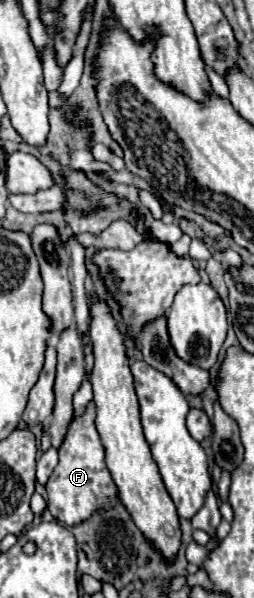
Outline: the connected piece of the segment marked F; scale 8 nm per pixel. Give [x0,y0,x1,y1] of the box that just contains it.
[46,403,116,527]

